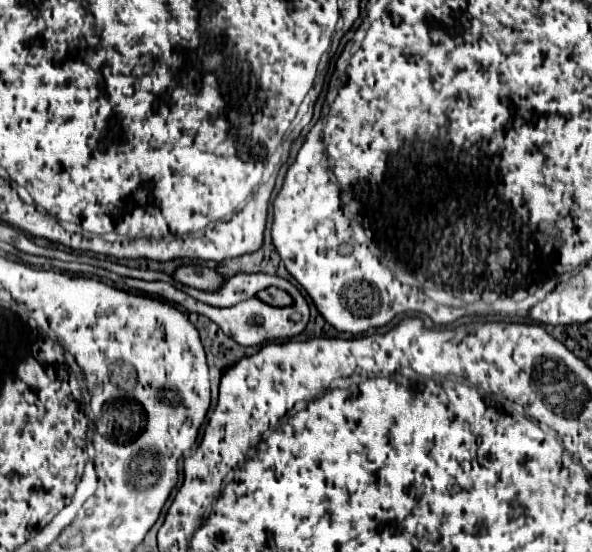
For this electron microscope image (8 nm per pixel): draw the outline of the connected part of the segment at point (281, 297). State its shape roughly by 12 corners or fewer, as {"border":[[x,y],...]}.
{"border":[[277,287],[257,293],[261,301],[273,307],[287,307],[293,303],[291,295]]}

